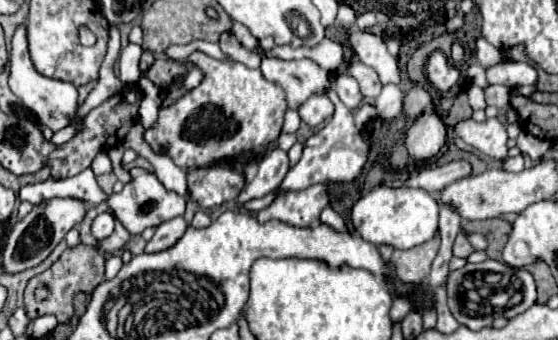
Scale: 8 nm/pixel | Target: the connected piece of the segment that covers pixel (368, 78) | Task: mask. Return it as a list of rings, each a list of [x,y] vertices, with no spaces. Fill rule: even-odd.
[[[353,60],[351,66],[349,66],[349,74],[359,82],[361,86],[361,94],[365,98],[377,98],[379,92],[381,92],[381,82],[379,82],[379,76],[373,68],[361,64],[359,60]]]

